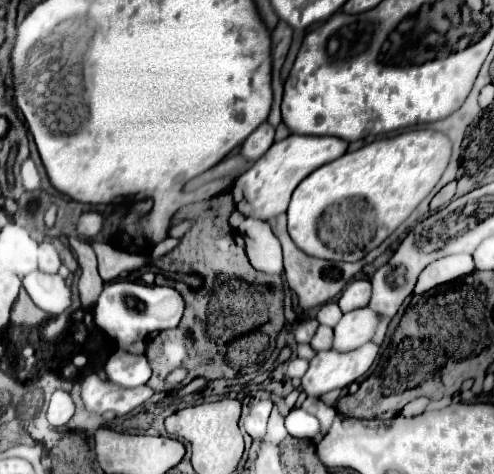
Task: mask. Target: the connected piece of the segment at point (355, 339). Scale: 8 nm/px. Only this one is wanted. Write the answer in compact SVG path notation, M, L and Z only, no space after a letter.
M352 310L342 316L342 320L334 326L334 344L332 350L336 352L350 352L366 342L372 340L380 314L364 310Z

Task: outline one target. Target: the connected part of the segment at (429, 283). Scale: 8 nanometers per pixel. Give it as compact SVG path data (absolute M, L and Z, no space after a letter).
M470 254L440 258L438 262L432 262L430 266L426 266L426 270L420 274L414 294L422 294L434 286L440 286L440 284L450 282L460 276L466 276L470 272L474 272L474 260Z

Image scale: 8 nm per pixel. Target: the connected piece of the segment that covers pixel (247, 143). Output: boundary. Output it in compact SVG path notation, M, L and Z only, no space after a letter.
M266 120L244 140L240 156L246 160L258 160L272 144L274 144L274 126Z

